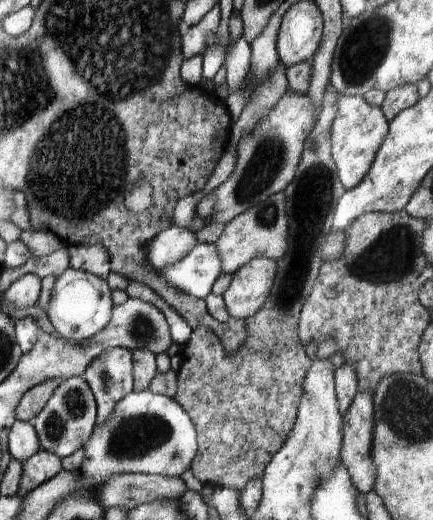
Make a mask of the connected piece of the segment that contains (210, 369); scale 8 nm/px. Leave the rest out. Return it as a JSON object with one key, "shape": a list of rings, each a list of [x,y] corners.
{"shape":[[[330,86],[321,104],[319,122],[304,143],[299,170],[284,190],[287,196],[288,254],[276,262],[276,280],[267,302],[255,315],[245,319],[245,342],[241,348],[229,353],[213,329],[201,327],[192,330],[189,340],[180,351],[181,366],[177,373],[177,394],[173,400],[188,412],[197,427],[199,450],[191,470],[201,484],[241,491],[252,479],[263,479],[268,464],[287,442],[288,435],[296,426],[300,400],[304,394],[304,382],[308,378],[309,368],[313,366],[313,358],[308,356],[304,343],[300,340],[300,315],[303,314],[304,304],[319,279],[323,263],[320,257],[321,247],[325,236],[332,228],[337,203],[345,194],[336,161],[332,156],[332,126],[339,108],[340,94]]]}

